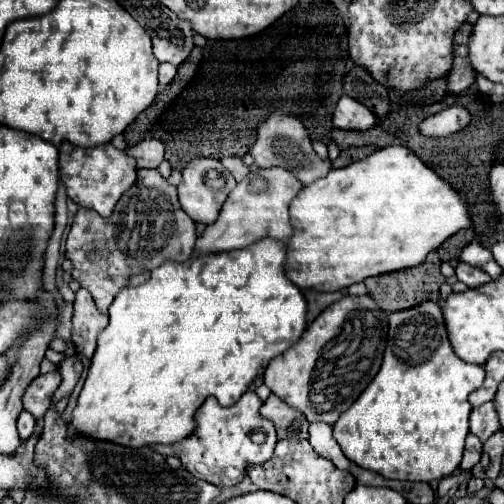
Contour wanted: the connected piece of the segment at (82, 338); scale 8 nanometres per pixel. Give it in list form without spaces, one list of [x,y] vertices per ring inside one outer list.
[[[80,289],[74,299],[74,315],[72,315],[72,341],[76,349],[92,357],[96,351],[98,333],[108,325],[108,315],[100,313],[94,305],[92,295],[86,289]]]

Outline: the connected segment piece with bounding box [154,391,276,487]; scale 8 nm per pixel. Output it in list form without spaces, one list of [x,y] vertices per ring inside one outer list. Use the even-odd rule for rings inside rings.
[[[246,391],[240,401],[236,401],[232,407],[222,407],[214,397],[208,397],[204,401],[204,405],[198,409],[196,413],[196,421],[198,421],[198,427],[194,431],[194,435],[190,435],[188,439],[184,439],[182,443],[176,443],[176,445],[156,445],[154,449],[160,451],[164,457],[168,455],[176,455],[180,461],[182,461],[182,467],[186,471],[190,471],[196,479],[204,479],[208,483],[214,483],[218,487],[232,487],[232,485],[238,485],[244,477],[246,477],[246,467],[252,465],[252,463],[264,463],[272,457],[274,453],[274,445],[276,445],[276,429],[274,429],[274,423],[264,419],[260,415],[260,397],[254,393],[254,391]],[[256,431],[262,433],[262,437],[256,435]]]

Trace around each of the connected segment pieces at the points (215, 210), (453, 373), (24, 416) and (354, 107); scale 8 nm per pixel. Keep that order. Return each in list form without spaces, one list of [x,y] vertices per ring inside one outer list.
[[[200,157],[200,159],[192,159],[184,171],[182,171],[182,183],[178,185],[178,199],[182,209],[194,219],[200,221],[204,225],[210,225],[216,221],[222,203],[226,201],[228,193],[234,189],[236,181],[232,177],[232,173],[218,161],[212,157]]]
[[[428,301],[418,307],[392,313],[382,367],[376,379],[372,379],[372,383],[364,389],[364,395],[360,395],[360,399],[356,399],[356,403],[340,415],[334,425],[334,439],[352,463],[388,479],[430,483],[434,479],[448,477],[462,461],[464,439],[468,435],[468,415],[472,411],[468,395],[476,391],[482,381],[484,367],[466,363],[452,351],[438,303]]]
[[[22,411],[18,417],[18,433],[20,433],[22,441],[26,441],[32,435],[34,425],[36,425],[36,419],[28,411]]]
[[[340,97],[334,119],[332,119],[336,129],[350,129],[350,131],[366,131],[376,123],[376,117],[372,115],[370,109],[366,109],[362,103],[350,97]]]

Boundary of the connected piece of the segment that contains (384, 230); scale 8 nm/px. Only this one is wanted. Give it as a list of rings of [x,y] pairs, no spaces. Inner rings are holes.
[[[384,147],[378,149],[376,153],[372,153],[370,157],[362,159],[362,161],[354,161],[348,167],[342,169],[332,169],[326,177],[314,181],[312,185],[306,185],[300,195],[296,195],[296,199],[292,201],[290,207],[290,215],[292,215],[292,227],[296,227],[296,231],[292,233],[292,239],[286,243],[286,261],[284,261],[284,275],[300,289],[318,289],[318,291],[338,291],[338,289],[346,289],[354,283],[364,281],[366,277],[374,277],[374,275],[384,275],[384,273],[392,273],[392,271],[400,271],[400,269],[408,269],[408,267],[416,267],[424,261],[424,257],[438,249],[450,235],[454,235],[460,229],[470,227],[470,215],[466,205],[460,201],[460,195],[444,181],[440,179],[430,167],[426,167],[410,149],[406,147]]]

